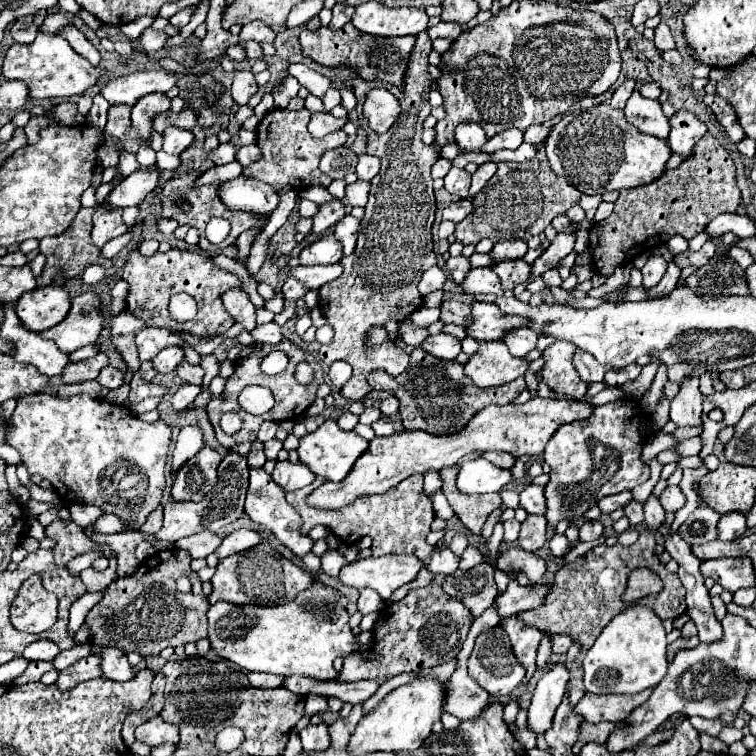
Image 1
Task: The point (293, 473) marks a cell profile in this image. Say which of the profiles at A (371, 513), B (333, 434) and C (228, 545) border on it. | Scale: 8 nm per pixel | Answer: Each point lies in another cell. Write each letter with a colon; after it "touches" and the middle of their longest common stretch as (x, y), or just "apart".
A: touches (302, 487)
B: touches (308, 467)
C: apart

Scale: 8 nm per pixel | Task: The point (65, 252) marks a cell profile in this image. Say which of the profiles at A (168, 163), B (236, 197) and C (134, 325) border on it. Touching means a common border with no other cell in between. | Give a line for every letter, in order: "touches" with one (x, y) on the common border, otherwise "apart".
A: apart
B: apart
C: apart

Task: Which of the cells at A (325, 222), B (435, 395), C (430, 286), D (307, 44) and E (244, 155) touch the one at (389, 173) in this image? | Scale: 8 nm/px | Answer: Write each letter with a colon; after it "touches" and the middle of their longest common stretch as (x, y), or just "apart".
A: apart
B: touches (386, 371)
C: touches (420, 280)
D: touches (405, 68)
E: apart

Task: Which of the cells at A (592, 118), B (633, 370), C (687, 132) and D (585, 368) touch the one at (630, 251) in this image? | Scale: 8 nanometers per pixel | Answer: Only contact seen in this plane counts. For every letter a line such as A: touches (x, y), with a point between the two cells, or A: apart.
A: touches (644, 184)
B: apart
C: touches (694, 145)
D: apart

